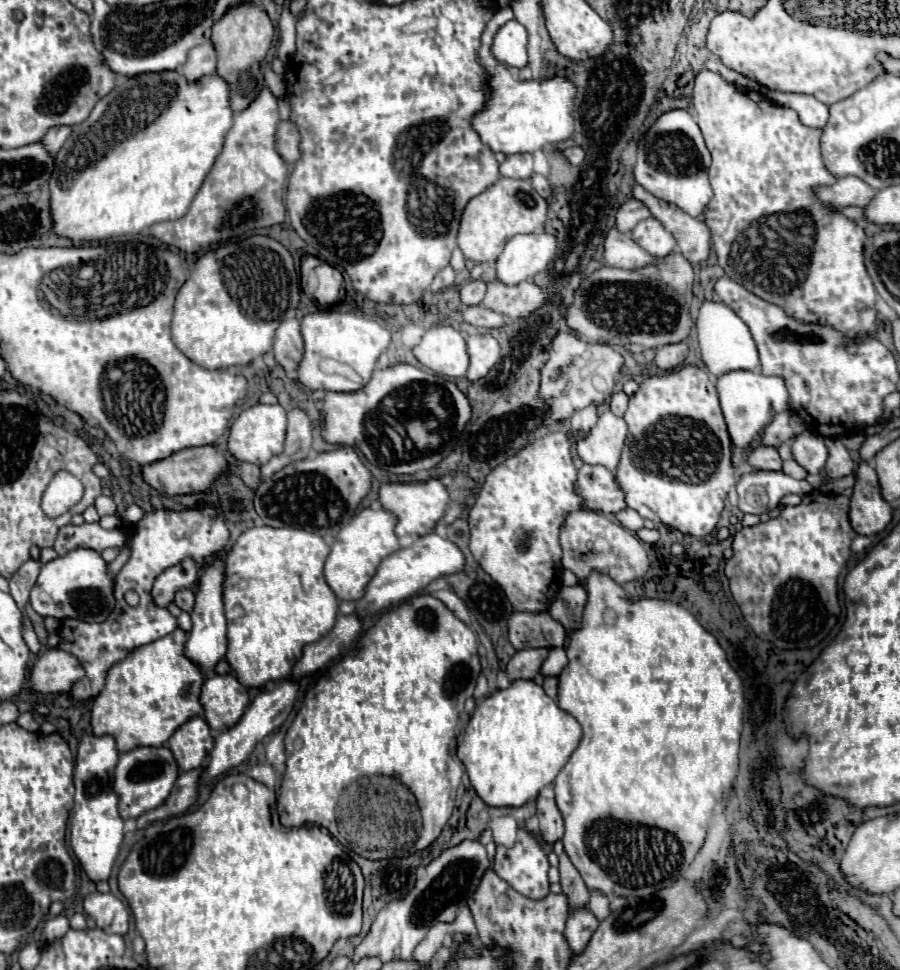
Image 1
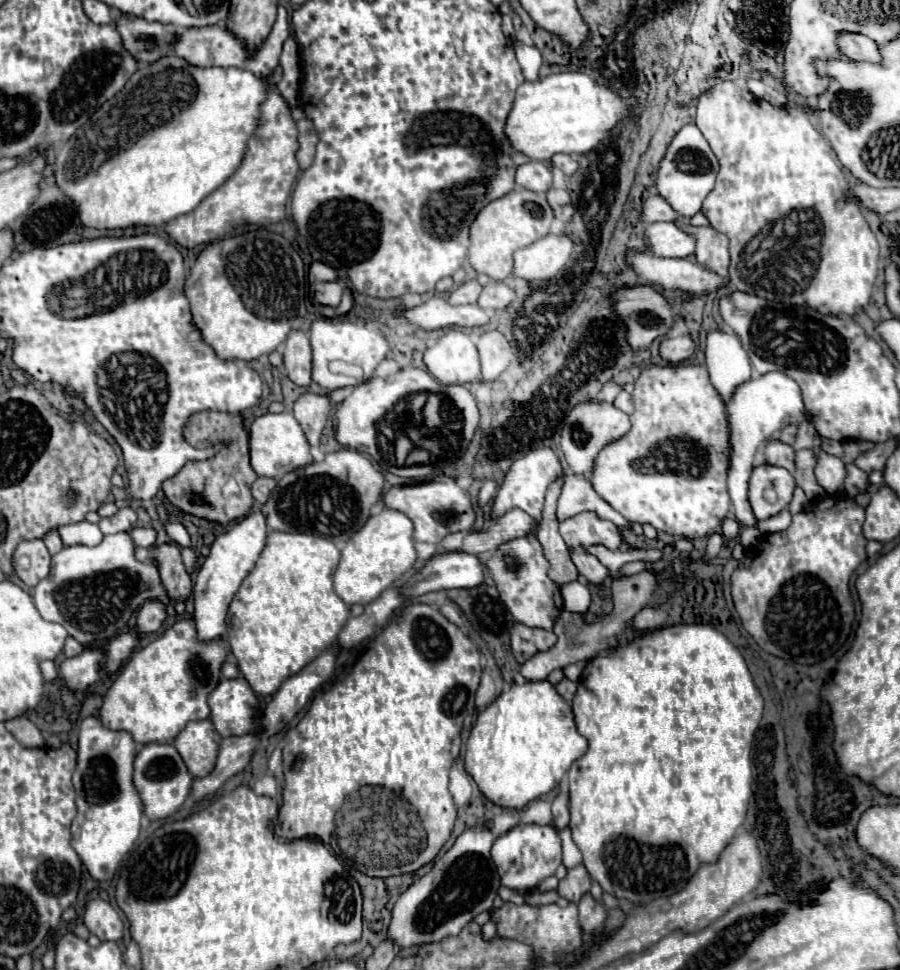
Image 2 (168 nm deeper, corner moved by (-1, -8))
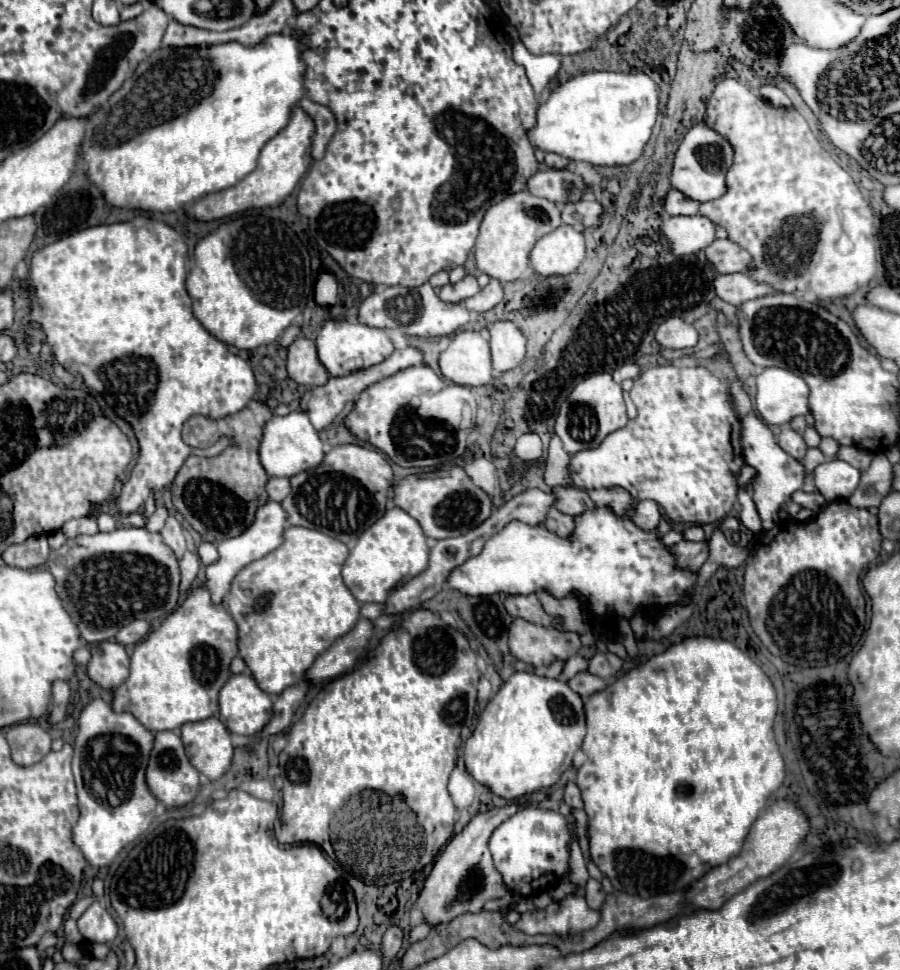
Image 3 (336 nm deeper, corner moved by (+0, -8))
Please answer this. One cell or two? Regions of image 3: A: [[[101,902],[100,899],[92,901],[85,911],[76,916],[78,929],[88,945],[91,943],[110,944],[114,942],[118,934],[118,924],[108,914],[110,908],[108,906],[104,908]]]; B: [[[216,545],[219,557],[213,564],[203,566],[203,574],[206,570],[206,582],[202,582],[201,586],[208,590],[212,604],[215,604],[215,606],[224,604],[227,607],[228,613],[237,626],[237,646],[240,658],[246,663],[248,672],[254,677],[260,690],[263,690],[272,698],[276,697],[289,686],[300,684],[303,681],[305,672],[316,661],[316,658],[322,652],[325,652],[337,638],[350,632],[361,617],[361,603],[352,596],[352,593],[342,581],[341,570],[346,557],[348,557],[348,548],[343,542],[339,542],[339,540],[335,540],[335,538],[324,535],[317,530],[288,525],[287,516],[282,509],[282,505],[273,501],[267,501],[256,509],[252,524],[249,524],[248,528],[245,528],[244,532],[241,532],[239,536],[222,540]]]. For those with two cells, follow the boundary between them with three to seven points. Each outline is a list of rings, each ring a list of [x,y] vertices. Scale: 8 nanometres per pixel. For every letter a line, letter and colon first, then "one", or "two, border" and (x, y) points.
A: one
B: two, border (289, 525), (282, 532), (281, 542), (272, 551), (248, 563), (235, 576), (224, 603)

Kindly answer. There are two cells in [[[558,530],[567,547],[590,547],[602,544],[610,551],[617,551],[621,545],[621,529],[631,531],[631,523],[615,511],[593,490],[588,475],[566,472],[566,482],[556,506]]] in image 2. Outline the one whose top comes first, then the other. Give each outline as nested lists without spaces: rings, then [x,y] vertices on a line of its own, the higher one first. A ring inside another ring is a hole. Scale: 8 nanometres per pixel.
[[[566,472],[566,482],[556,506],[557,521],[563,522],[586,511],[595,512],[601,519],[613,522],[618,528],[631,531],[632,524],[593,490],[588,475]]]
[[[591,511],[581,512],[559,522],[558,530],[567,547],[602,544],[610,551],[617,551],[621,545],[621,528]]]

